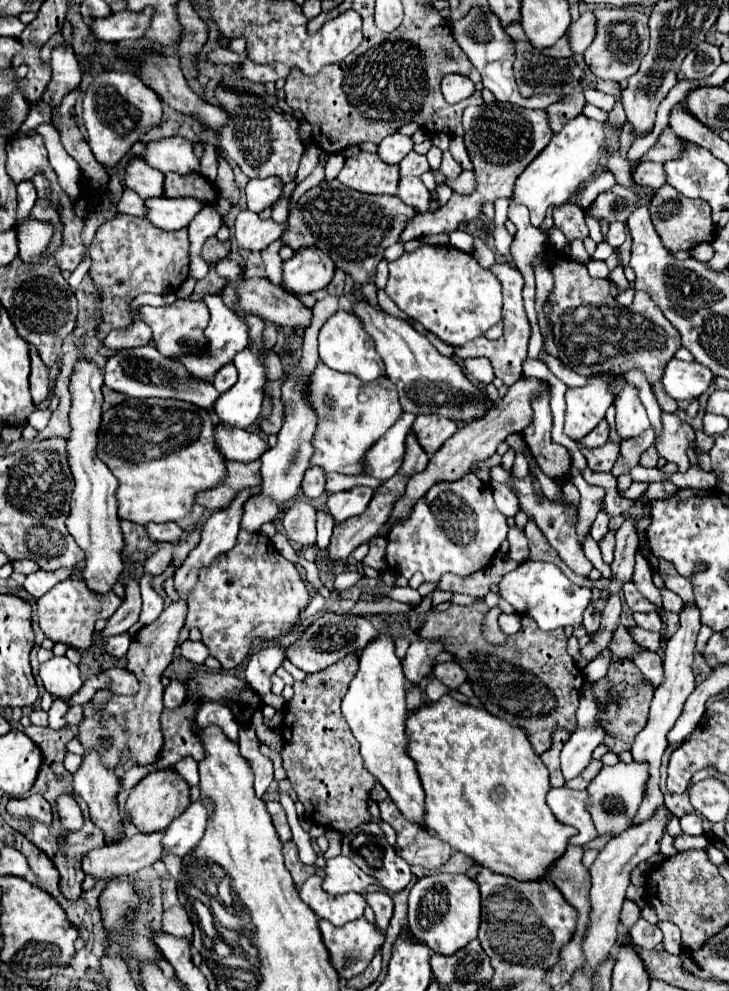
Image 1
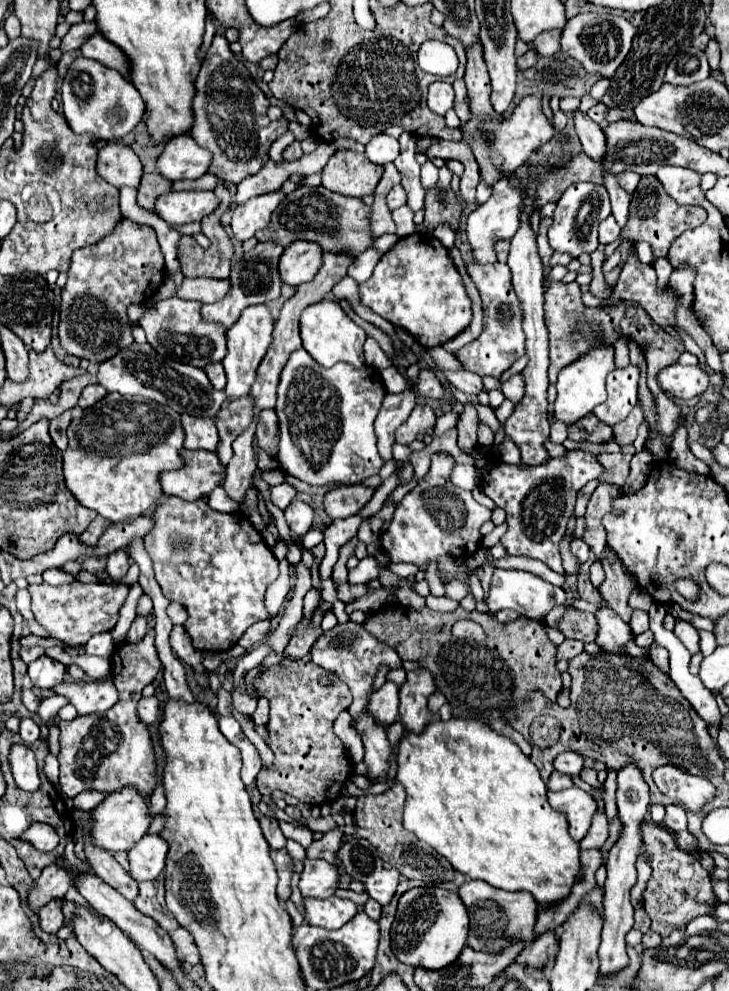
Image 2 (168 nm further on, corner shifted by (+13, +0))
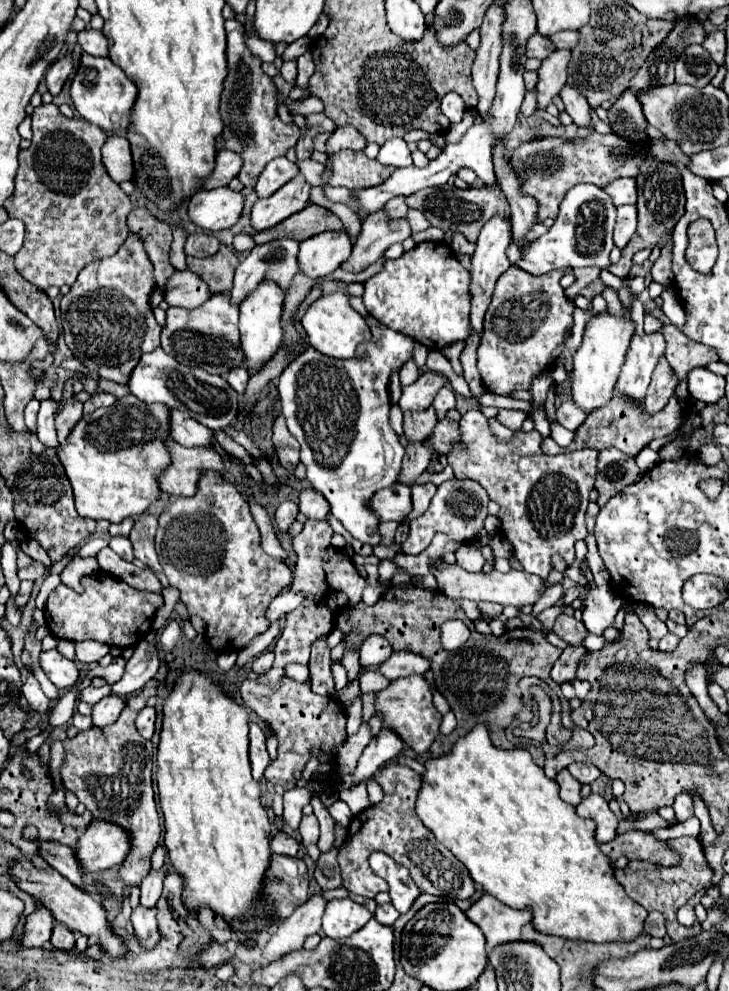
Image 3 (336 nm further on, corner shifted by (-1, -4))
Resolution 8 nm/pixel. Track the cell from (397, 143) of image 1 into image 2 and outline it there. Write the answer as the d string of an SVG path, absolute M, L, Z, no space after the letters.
M380 133L376 137L370 139L370 143L366 145L366 157L372 161L372 163L378 163L378 165L386 165L390 161L394 161L400 153L400 145L398 145L398 139L386 135L386 133Z

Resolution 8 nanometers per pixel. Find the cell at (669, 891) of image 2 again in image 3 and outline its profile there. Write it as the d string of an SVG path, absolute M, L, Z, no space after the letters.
M678 837L678 839L670 839L668 845L680 855L680 863L674 867L664 867L664 865L656 865L650 861L630 861L626 869L616 869L614 875L616 879L622 883L622 887L626 889L628 897L638 901L640 905L644 905L648 911L660 911L666 917L666 929L672 941L682 941L686 937L698 935L700 923L692 925L692 927L682 927L676 919L676 913L682 905L688 903L688 899L692 899L698 891L708 889L712 885L712 869L708 867L706 859L704 859L704 851L702 851L702 843L696 837Z

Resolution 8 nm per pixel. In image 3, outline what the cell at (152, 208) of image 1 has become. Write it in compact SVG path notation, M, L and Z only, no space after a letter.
M220 187L212 191L196 191L188 203L188 217L206 231L230 229L244 207L242 193L232 191L230 187Z

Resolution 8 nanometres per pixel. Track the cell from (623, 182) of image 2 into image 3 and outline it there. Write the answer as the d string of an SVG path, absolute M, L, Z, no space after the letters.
M632 177L616 179L616 183L610 183L604 189L608 191L608 195L612 195L616 205L636 203L636 179L632 179Z

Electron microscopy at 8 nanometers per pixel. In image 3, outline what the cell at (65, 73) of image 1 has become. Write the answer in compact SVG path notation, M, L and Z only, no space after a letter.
M54 103L40 105L32 113L32 145L20 151L20 167L16 171L14 193L6 199L4 209L10 217L22 219L26 223L26 239L22 249L14 255L16 271L38 289L48 289L52 285L72 285L84 265L98 261L102 257L114 255L128 237L128 213L132 203L128 195L116 185L102 163L102 147L108 139L100 127L84 123L84 119L68 119L60 113Z

